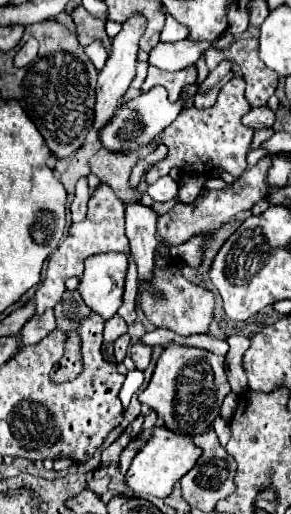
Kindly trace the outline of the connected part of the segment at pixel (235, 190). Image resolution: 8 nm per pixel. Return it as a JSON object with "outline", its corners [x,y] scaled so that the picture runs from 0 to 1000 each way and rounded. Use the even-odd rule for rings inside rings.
{"outline":[[[935,300],[900,307],[873,327],[845,331],[825,342],[825,350],[811,350],[804,358],[790,358],[763,370],[701,370],[680,381],[680,389],[667,389],[653,397],[605,397],[591,409],[543,420],[543,463],[550,463],[550,471],[564,471],[570,479],[612,479],[612,475],[653,467],[660,459],[674,459],[680,451],[687,455],[735,451],[763,436],[797,428],[818,412],[859,409],[880,393],[907,389],[907,381],[928,374],[928,362],[914,358],[914,339],[921,339],[928,315],[935,315]]]}

